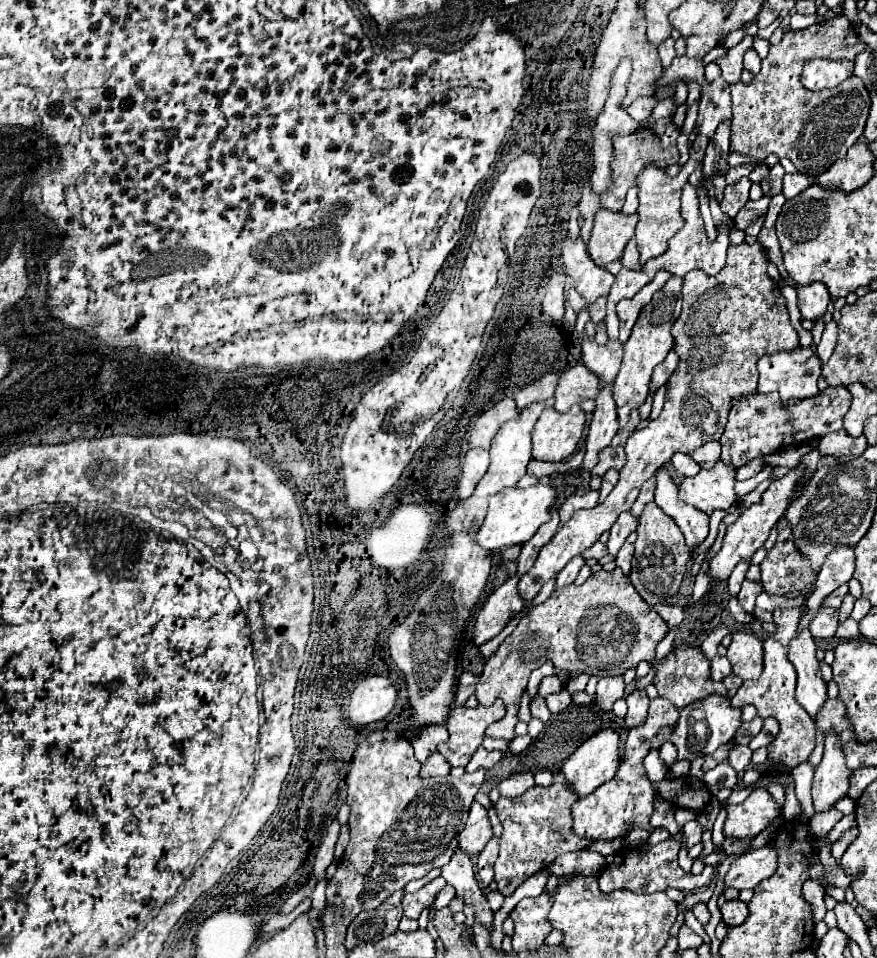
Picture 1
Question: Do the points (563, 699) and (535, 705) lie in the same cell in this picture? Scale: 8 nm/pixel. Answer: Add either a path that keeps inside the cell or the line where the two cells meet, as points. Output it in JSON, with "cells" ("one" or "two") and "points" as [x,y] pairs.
{"cells":"two","points":[[546,699],[546,706],[548,706],[548,710],[552,712],[552,715]]}

